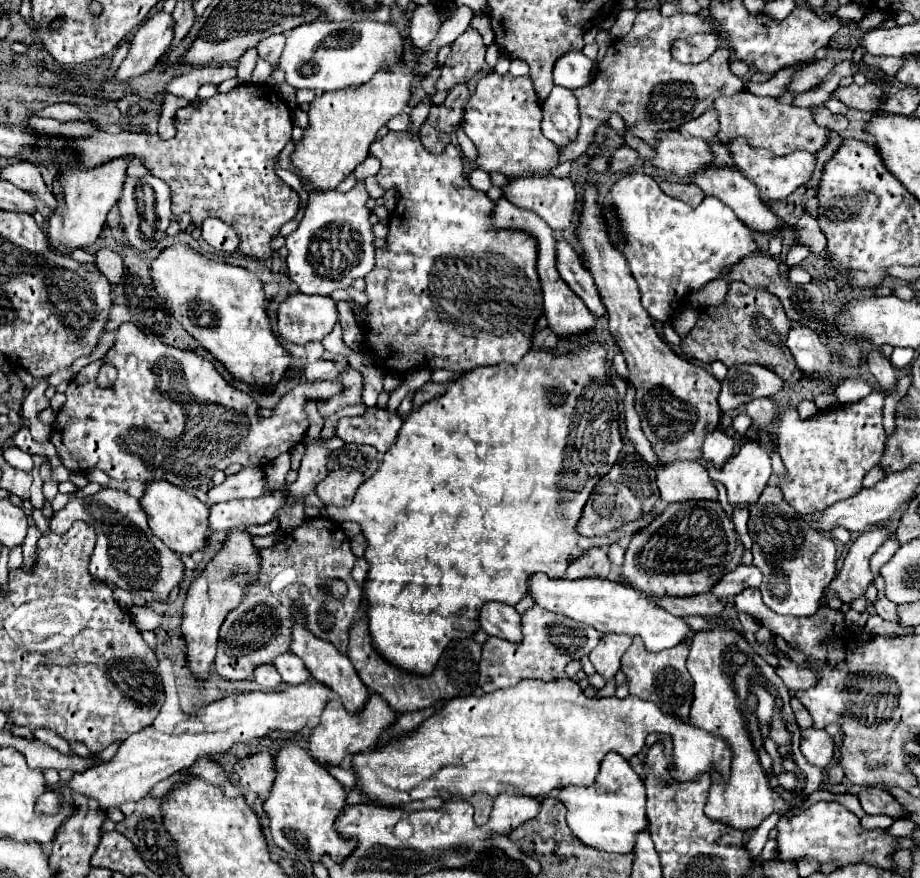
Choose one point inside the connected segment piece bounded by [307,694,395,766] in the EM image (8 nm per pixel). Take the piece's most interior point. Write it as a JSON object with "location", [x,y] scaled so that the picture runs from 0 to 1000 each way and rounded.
{"location":[366,837]}

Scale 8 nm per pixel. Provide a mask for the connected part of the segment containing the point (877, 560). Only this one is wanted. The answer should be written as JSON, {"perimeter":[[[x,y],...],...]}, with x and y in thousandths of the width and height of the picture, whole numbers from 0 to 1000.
{"perimeter":[[[966,613],[964,615],[964,620],[960,620],[951,631],[949,631],[949,638],[947,638],[947,649],[949,649],[949,654],[953,656],[953,649],[955,649],[955,645],[960,645],[973,629],[975,629],[975,624],[977,624],[979,620],[975,617],[975,613]]]}

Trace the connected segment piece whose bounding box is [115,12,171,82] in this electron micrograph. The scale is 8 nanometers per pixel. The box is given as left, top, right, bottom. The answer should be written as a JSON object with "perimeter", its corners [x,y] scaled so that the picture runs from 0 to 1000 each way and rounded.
{"perimeter":[[[173,14],[155,25],[140,46],[140,62],[132,71],[125,93],[140,93],[162,82],[186,50],[186,16]]]}

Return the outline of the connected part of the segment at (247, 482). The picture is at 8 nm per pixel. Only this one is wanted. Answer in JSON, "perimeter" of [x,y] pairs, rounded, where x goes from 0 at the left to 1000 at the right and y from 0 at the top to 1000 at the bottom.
{"perimeter":[[[264,533],[260,540],[245,544],[242,551],[227,556],[225,565],[232,572],[262,569],[262,567],[282,567],[288,563],[288,538],[286,533]]]}

